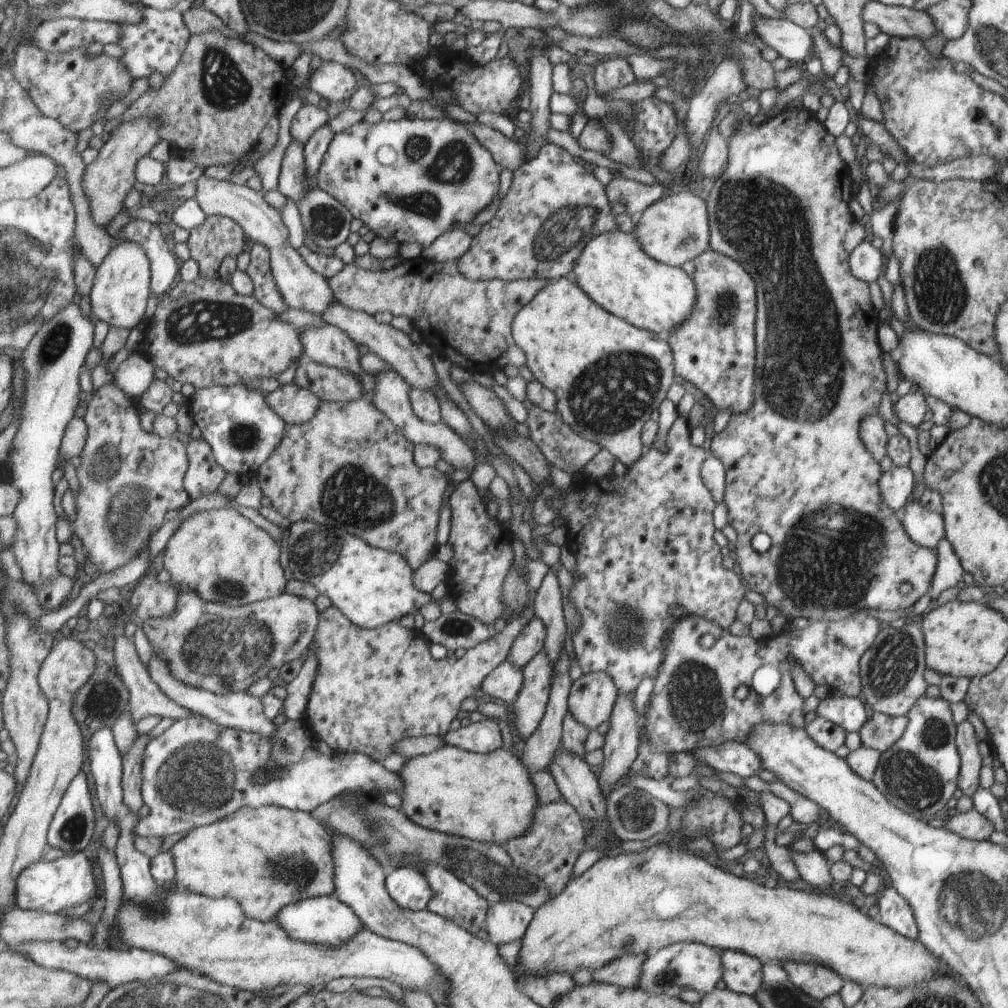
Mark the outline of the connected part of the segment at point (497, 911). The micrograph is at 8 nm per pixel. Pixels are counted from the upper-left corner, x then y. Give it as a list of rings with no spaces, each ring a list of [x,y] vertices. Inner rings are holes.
[[[497,901],[489,904],[483,926],[487,938],[496,947],[520,939],[531,920],[533,909],[517,901]]]

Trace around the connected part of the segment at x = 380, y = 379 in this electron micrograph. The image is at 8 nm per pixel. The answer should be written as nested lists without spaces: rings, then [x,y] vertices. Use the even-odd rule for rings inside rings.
[[[391,368],[389,372],[374,376],[376,386],[371,396],[370,402],[373,403],[400,431],[411,444],[416,445],[423,443],[429,446],[437,447],[440,450],[440,459],[447,461],[453,465],[455,469],[467,469],[471,474],[475,463],[475,458],[471,450],[459,439],[456,434],[443,423],[428,423],[422,421],[413,414],[409,404],[408,390],[410,386]]]

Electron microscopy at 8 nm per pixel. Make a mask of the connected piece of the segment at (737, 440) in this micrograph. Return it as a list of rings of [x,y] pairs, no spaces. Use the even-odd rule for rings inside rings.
[[[797,105],[781,109],[777,114],[758,126],[751,126],[750,119],[742,120],[740,126],[727,139],[728,157],[724,169],[710,186],[706,197],[706,209],[709,211],[710,250],[725,255],[735,262],[747,266],[747,274],[755,278],[755,290],[759,290],[759,318],[754,318],[754,341],[759,346],[759,358],[755,358],[755,394],[753,405],[744,413],[731,413],[726,427],[711,438],[710,454],[718,458],[723,465],[725,488],[722,501],[728,508],[728,521],[736,532],[735,561],[739,566],[739,574],[746,580],[750,590],[758,592],[765,598],[766,604],[775,606],[788,620],[803,616],[813,622],[831,622],[847,618],[860,610],[901,610],[912,604],[927,592],[931,576],[934,576],[937,566],[935,549],[919,546],[910,539],[902,522],[893,511],[882,501],[878,491],[878,478],[882,476],[879,463],[866,450],[859,429],[866,417],[876,414],[879,400],[885,392],[885,372],[881,366],[881,350],[877,346],[877,312],[869,300],[867,284],[856,279],[849,267],[849,256],[865,238],[865,230],[859,222],[855,222],[853,214],[845,206],[851,198],[851,178],[843,178],[845,166],[837,156],[833,146],[833,138],[823,130],[812,112],[807,112]],[[757,532],[765,532],[770,538],[770,546],[763,553],[757,553],[751,548],[751,538]],[[899,584],[909,584],[909,592],[901,592]]]

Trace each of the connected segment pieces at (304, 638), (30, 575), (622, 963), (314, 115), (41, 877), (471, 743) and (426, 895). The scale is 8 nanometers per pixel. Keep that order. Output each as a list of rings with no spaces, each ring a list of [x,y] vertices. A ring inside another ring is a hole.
[[[183,591],[179,592],[179,594],[178,609],[171,616],[152,618],[144,621],[143,631],[152,648],[155,648],[155,651],[160,654],[160,657],[163,657],[164,661],[168,662],[175,678],[199,689],[215,691],[217,694],[227,694],[231,691],[247,691],[254,682],[259,682],[259,679],[267,678],[269,675],[282,672],[285,664],[297,660],[300,656],[306,655],[307,650],[311,650],[311,642],[314,642],[314,636],[318,632],[319,615],[321,613],[317,610],[317,606],[315,606],[313,599],[302,597],[301,595],[285,592],[275,598],[251,603],[250,605],[243,605],[242,607],[232,607],[227,603],[220,605],[216,602],[207,602],[199,596],[197,591]]]
[[[69,305],[42,326],[42,329],[34,336],[34,340],[21,354],[21,362],[25,368],[25,400],[21,408],[21,425],[13,439],[11,452],[7,466],[11,474],[7,481],[13,483],[22,494],[20,503],[13,516],[18,520],[18,533],[15,535],[13,551],[24,576],[23,582],[32,586],[40,605],[47,611],[56,611],[67,605],[79,587],[75,577],[66,575],[60,569],[58,516],[55,512],[55,484],[53,484],[53,472],[57,468],[57,456],[61,454],[62,442],[67,425],[75,416],[79,399],[82,398],[79,376],[84,370],[87,354],[93,348],[93,332],[95,325],[81,314],[78,305]]]
[[[626,954],[609,965],[590,973],[593,981],[613,985],[616,987],[633,987],[638,981],[640,966],[647,954]]]
[[[305,102],[292,124],[293,141],[301,141],[306,145],[308,140],[329,121],[329,114],[325,108]]]
[[[79,852],[52,862],[41,859],[35,865],[25,869],[16,882],[16,904],[28,911],[45,911],[55,914],[86,902],[94,897],[95,890],[97,890],[97,884],[93,878],[93,866],[87,860],[87,856]]]
[[[493,719],[469,723],[457,730],[448,730],[442,736],[444,744],[461,747],[471,753],[488,753],[502,746],[499,727]]]
[[[403,865],[388,871],[385,885],[390,897],[401,908],[410,911],[425,909],[432,897],[432,890],[425,875],[411,865]]]

